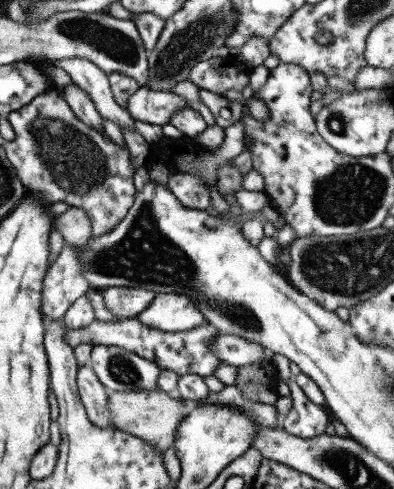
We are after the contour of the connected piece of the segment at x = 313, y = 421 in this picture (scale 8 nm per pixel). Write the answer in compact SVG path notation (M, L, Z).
M294 376L280 383L293 400L292 409L288 415L281 418L282 428L300 438L312 438L326 432L326 425L330 421L330 414L326 406L314 404L304 391L296 384Z

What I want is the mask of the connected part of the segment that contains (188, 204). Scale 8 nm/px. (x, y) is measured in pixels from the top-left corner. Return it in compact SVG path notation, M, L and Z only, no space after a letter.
M171 173L168 181L168 188L174 193L176 199L180 201L180 205L186 208L192 208L199 211L212 211L214 214L217 214L212 210L212 203L210 197L210 188L209 186L200 179L200 177L194 174L186 173Z

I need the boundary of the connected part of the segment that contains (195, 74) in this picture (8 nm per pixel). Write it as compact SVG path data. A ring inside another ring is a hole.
M212 57L192 67L189 81L198 88L218 95L228 90L242 93L246 85L250 85L251 67L242 57Z

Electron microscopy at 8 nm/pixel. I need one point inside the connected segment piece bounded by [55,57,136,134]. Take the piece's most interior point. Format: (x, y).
(87, 76)

